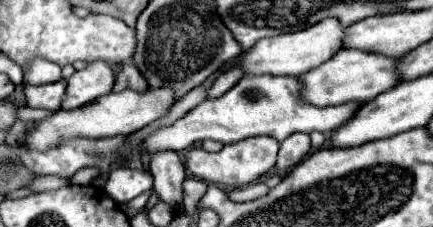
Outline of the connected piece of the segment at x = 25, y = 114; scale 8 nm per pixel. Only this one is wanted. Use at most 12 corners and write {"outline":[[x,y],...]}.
{"outline":[[29,106],[17,110],[17,120],[35,122],[51,112],[31,110]]}

